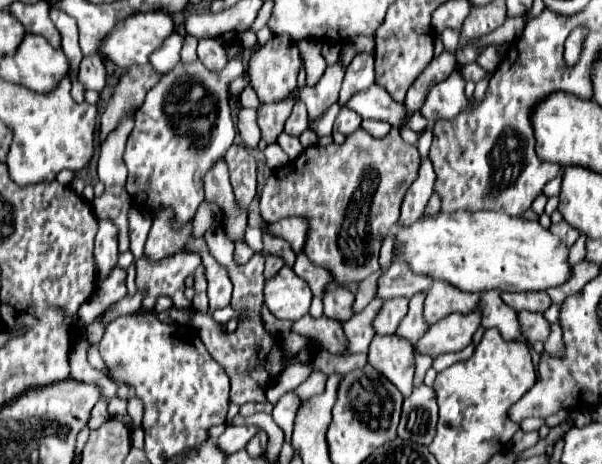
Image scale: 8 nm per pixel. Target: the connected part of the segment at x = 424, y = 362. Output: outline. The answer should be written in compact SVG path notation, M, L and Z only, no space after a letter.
M414 350L414 362L416 362L416 372L414 372L414 386L422 384L422 378L426 374L426 370L432 366L432 358L430 356L424 356L420 352Z

